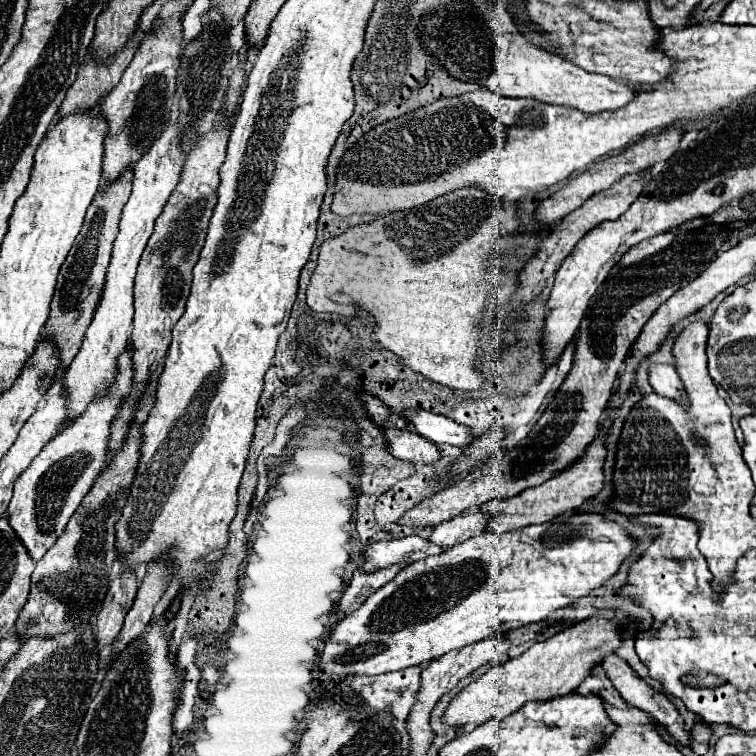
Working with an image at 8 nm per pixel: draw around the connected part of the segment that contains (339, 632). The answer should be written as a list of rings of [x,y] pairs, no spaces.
[[[568,512],[546,524],[522,528],[504,536],[486,532],[464,540],[462,544],[418,564],[402,568],[394,580],[376,590],[368,600],[336,624],[326,638],[326,646],[318,656],[318,668],[334,676],[376,676],[408,666],[428,664],[450,650],[480,642],[494,634],[506,634],[520,626],[538,622],[558,608],[590,594],[602,586],[622,560],[630,556],[636,540],[630,538],[616,522],[602,514]]]

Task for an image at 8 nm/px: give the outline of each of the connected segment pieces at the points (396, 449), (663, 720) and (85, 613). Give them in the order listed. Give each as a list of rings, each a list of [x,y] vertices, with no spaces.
[[[384,428],[384,438],[388,452],[394,458],[412,464],[436,464],[440,460],[440,448],[436,444],[430,444],[428,440],[422,440],[422,436],[414,436],[414,432],[410,430]]]
[[[616,652],[604,656],[602,662],[600,662],[600,666],[604,668],[606,676],[612,680],[614,688],[620,692],[620,696],[622,696],[628,704],[634,704],[636,708],[646,710],[646,712],[650,714],[650,718],[652,718],[658,726],[666,728],[668,734],[670,734],[678,744],[682,744],[682,746],[690,746],[690,744],[692,744],[692,734],[690,734],[688,730],[684,730],[684,718],[682,718],[680,712],[676,710],[676,706],[666,698],[666,694],[662,694],[660,690],[654,690],[652,686],[648,686]]]
[[[152,380],[146,396],[142,396],[142,404],[138,406],[134,428],[130,428],[130,436],[122,450],[118,450],[118,456],[114,456],[110,462],[110,468],[98,476],[92,490],[70,518],[66,532],[56,540],[54,548],[50,548],[50,552],[46,552],[46,556],[36,562],[28,602],[20,610],[14,626],[14,634],[20,642],[26,642],[28,638],[54,638],[58,634],[70,632],[78,624],[90,622],[94,612],[98,612],[108,592],[110,580],[116,576],[116,572],[112,572],[116,562],[114,524],[122,514],[122,504],[126,504],[126,488],[130,488],[130,480],[134,480],[134,468],[138,464],[138,436],[142,420],[146,420],[150,404],[154,404],[154,386],[156,382]]]

